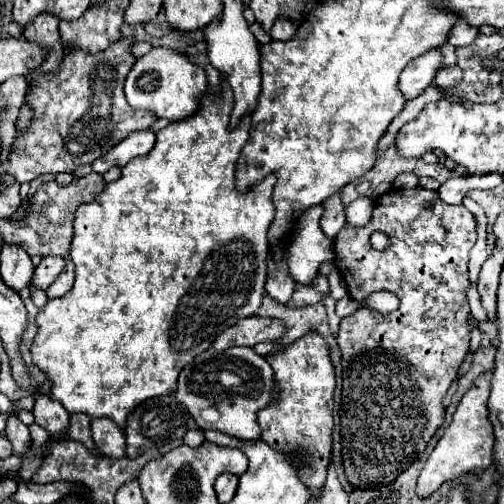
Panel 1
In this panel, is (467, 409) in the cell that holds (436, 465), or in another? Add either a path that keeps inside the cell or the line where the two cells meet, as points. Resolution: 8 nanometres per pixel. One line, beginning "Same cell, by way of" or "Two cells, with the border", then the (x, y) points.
Same cell, by way of (459, 440)

